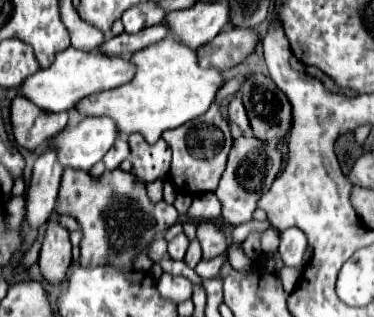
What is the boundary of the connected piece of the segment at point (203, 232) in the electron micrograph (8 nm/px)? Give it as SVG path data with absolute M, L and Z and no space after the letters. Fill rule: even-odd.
M198 223L198 241L202 245L202 259L214 259L216 255L224 253L228 247L226 235L214 223Z

